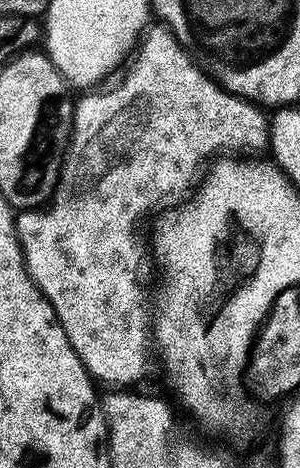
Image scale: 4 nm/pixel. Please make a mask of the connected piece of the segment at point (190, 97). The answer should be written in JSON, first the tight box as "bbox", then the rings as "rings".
{"bbox":[16,26,269,389],"rings":[[[149,26],[143,32],[134,54],[127,60],[126,66],[123,68],[123,71],[125,70],[124,76],[113,87],[105,86],[103,89],[89,90],[87,93],[81,94],[84,96],[80,100],[78,98],[75,100],[72,108],[72,129],[68,137],[68,145],[64,149],[64,161],[60,164],[60,178],[56,180],[56,189],[52,193],[50,202],[39,209],[21,210],[16,217],[16,232],[20,238],[20,248],[24,254],[24,264],[28,270],[28,276],[34,281],[36,288],[50,301],[70,345],[74,345],[74,353],[78,353],[88,374],[97,384],[103,385],[105,383],[108,389],[135,388],[132,387],[135,383],[140,383],[147,377],[148,358],[151,355],[153,358],[154,355],[154,315],[150,307],[148,311],[148,282],[152,279],[154,259],[150,254],[150,247],[145,236],[144,239],[140,236],[140,222],[155,207],[162,206],[167,199],[176,203],[192,186],[195,188],[201,182],[206,171],[206,164],[209,161],[215,160],[225,153],[260,153],[263,147],[265,150],[269,146],[269,116],[257,104],[250,103],[237,95],[231,95],[228,90],[216,82],[207,70],[204,72],[196,65],[195,61],[191,59],[193,56],[181,47],[179,41],[174,38],[167,27],[155,26]]]}

